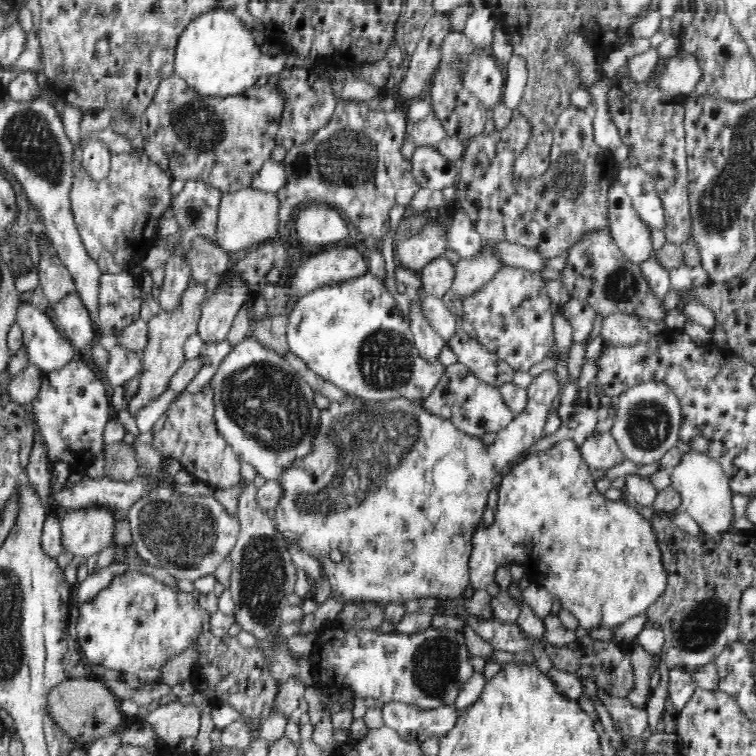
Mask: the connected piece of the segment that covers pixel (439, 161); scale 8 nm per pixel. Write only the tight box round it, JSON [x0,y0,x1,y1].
[410,147,459,191]

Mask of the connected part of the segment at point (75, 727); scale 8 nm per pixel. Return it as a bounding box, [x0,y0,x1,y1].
[46,677,135,746]

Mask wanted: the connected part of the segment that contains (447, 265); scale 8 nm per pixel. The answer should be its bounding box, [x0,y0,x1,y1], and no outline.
[417,255,454,299]

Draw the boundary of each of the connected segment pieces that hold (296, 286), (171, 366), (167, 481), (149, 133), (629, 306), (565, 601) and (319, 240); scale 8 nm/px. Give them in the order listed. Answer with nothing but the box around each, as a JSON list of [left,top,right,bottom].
[[287,249,368,297],[127,284,209,416],[123,444,241,583],[140,74,284,193],[560,229,667,321],[469,440,666,629],[295,204,350,246]]

